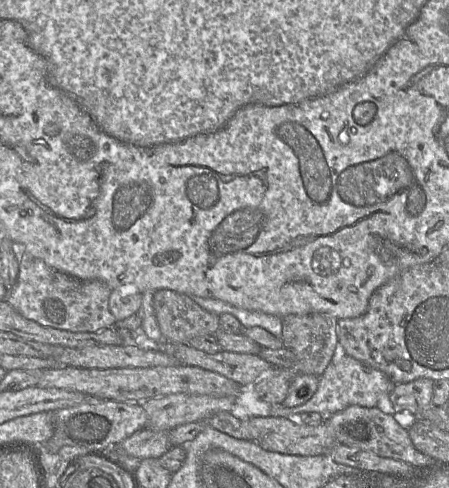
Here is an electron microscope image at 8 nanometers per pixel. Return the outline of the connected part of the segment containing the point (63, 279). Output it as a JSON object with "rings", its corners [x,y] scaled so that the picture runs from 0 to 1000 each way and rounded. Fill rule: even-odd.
{"rings":[[[53,514],[38,576],[16,594],[11,617],[49,648],[94,668],[156,680],[216,680],[252,670],[261,658],[243,633],[245,600],[243,586],[220,574],[167,570]]]}

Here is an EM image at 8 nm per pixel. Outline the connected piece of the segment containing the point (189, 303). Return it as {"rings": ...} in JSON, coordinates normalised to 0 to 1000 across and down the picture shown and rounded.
{"rings":[[[352,594],[341,629],[365,695],[383,703],[421,705],[441,689],[479,686],[490,674],[490,648],[454,635],[414,602]]]}

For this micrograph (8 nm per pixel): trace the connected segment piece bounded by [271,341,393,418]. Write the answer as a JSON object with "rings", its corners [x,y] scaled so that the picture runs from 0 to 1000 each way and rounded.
{"rings":[[[755,699],[737,742],[710,775],[708,797],[688,822],[653,836],[610,828],[604,855],[641,857],[675,844],[706,844],[724,855],[762,842],[782,830],[835,834],[851,828],[851,822],[866,811],[875,791],[873,781],[855,762],[775,727]]]}

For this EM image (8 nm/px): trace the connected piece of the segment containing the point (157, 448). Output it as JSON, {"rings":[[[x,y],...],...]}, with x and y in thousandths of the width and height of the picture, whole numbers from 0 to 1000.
{"rings":[[[321,877],[265,908],[263,916],[278,928],[312,939],[356,939],[381,920],[372,883]]]}

